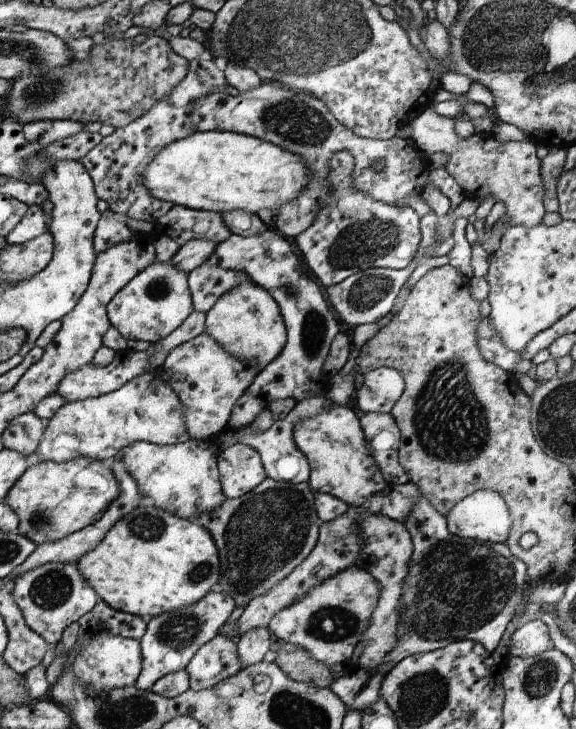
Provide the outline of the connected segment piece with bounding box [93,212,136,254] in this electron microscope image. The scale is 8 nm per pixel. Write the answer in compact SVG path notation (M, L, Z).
M114 212L110 216L101 216L101 220L97 224L96 234L93 235L97 254L120 244L120 242L128 242L133 236L136 236L126 224L126 220L128 220L127 216Z

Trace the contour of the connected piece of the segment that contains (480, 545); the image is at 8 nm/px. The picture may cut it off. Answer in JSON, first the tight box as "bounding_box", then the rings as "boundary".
{"bounding_box":[330,495,526,712],"boundary":[[[422,495],[421,503],[413,510],[413,514],[406,516],[403,524],[409,529],[413,538],[413,562],[409,570],[409,578],[404,580],[402,588],[402,620],[398,620],[398,642],[386,660],[378,664],[376,670],[360,668],[346,676],[335,677],[330,689],[344,701],[348,710],[361,712],[364,708],[372,706],[379,696],[378,686],[385,674],[402,659],[410,655],[421,655],[436,649],[448,647],[450,643],[458,640],[476,640],[486,648],[490,654],[494,652],[500,638],[504,636],[506,624],[516,608],[524,599],[526,588],[526,563],[521,557],[510,550],[507,543],[490,544],[453,536],[448,529],[445,516],[434,508],[426,496]]]}

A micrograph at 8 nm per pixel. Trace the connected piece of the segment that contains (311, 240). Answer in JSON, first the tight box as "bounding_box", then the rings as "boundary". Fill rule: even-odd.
{"bounding_box":[295,152,422,287],"boundary":[[[337,152],[337,155],[334,156],[333,160],[329,164],[331,174],[328,176],[328,181],[333,185],[333,188],[330,190],[331,195],[329,196],[329,203],[326,204],[325,210],[321,211],[317,218],[314,219],[313,226],[307,228],[295,239],[295,243],[298,244],[299,251],[302,252],[302,256],[306,259],[306,264],[310,264],[310,270],[314,272],[314,274],[318,276],[318,280],[321,280],[322,284],[326,284],[327,287],[332,287],[335,284],[341,283],[345,278],[348,278],[349,276],[352,276],[352,274],[360,271],[367,272],[368,270],[373,270],[377,267],[403,269],[404,267],[408,267],[410,264],[415,264],[414,257],[421,246],[422,232],[418,213],[416,213],[416,211],[414,211],[411,207],[399,207],[386,204],[385,202],[378,202],[377,200],[374,200],[373,197],[368,196],[365,192],[360,192],[360,190],[353,185],[354,162],[354,156],[352,156],[350,152]]]}

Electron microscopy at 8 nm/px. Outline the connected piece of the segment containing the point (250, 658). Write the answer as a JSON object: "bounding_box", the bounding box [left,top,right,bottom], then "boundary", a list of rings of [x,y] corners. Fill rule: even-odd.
{"bounding_box":[236,628,273,668],"boundary":[[[254,628],[254,630],[239,636],[236,643],[242,659],[242,668],[263,661],[273,639],[270,628]]]}

